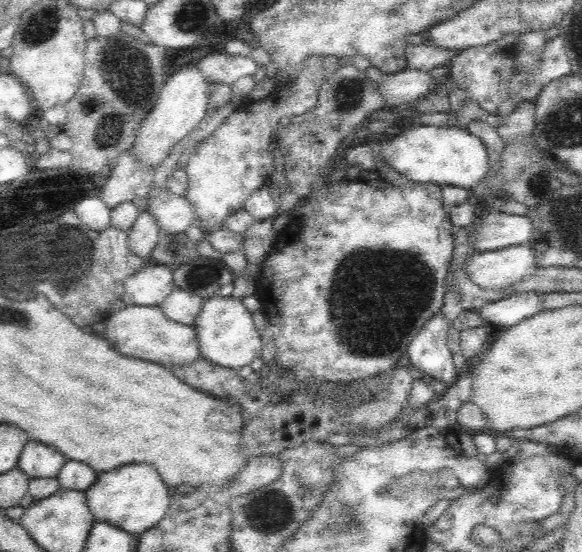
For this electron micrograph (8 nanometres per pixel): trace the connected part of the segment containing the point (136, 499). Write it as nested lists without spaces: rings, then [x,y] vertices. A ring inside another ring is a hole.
[[[124,465],[98,473],[96,482],[85,494],[88,508],[96,521],[107,521],[124,532],[139,536],[164,518],[171,499],[168,489],[152,466]]]

